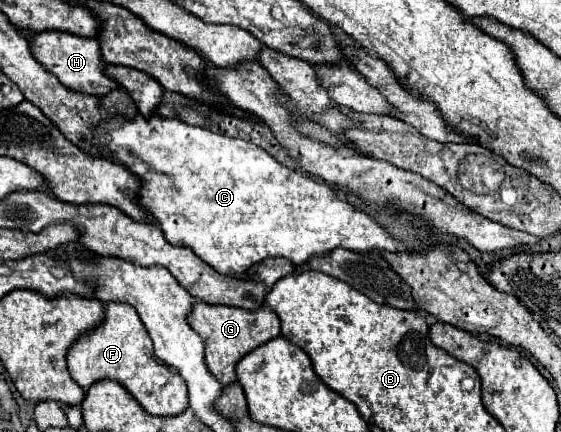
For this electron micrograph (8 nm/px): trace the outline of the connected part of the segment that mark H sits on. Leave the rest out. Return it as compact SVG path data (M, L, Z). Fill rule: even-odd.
M42 31L36 35L30 49L36 61L42 63L50 73L54 73L68 89L90 95L106 95L118 87L118 83L106 75L106 63L100 55L98 39L86 39L62 31Z

